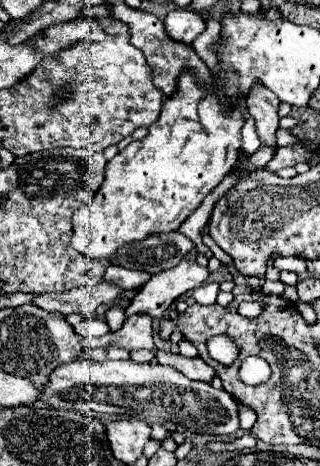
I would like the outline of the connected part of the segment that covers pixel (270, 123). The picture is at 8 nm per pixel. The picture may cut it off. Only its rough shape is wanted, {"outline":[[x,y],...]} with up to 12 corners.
{"outline":[[262,84],[248,94],[260,140],[274,146],[280,100]]}

